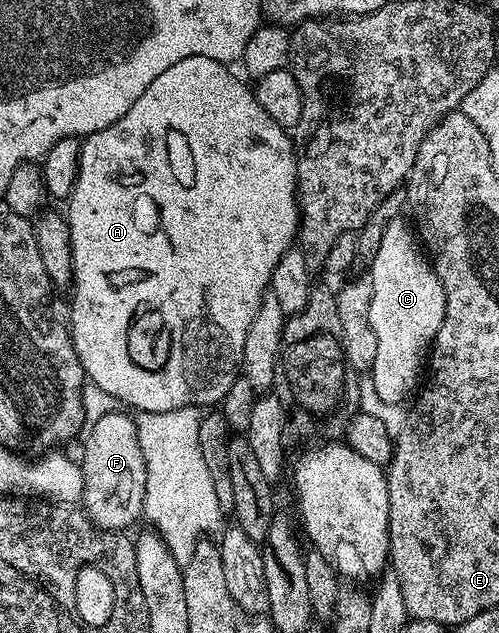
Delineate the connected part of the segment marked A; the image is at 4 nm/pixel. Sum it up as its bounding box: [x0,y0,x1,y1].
[64,57,298,413]

